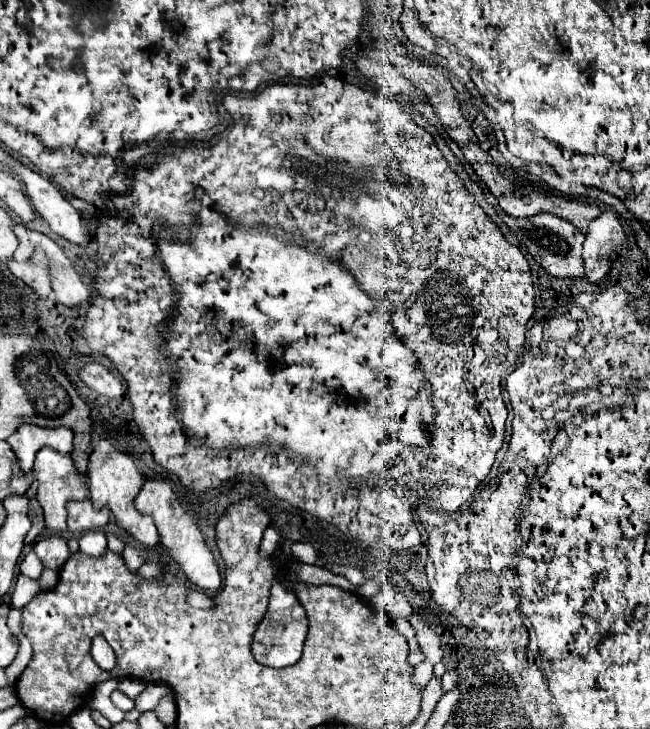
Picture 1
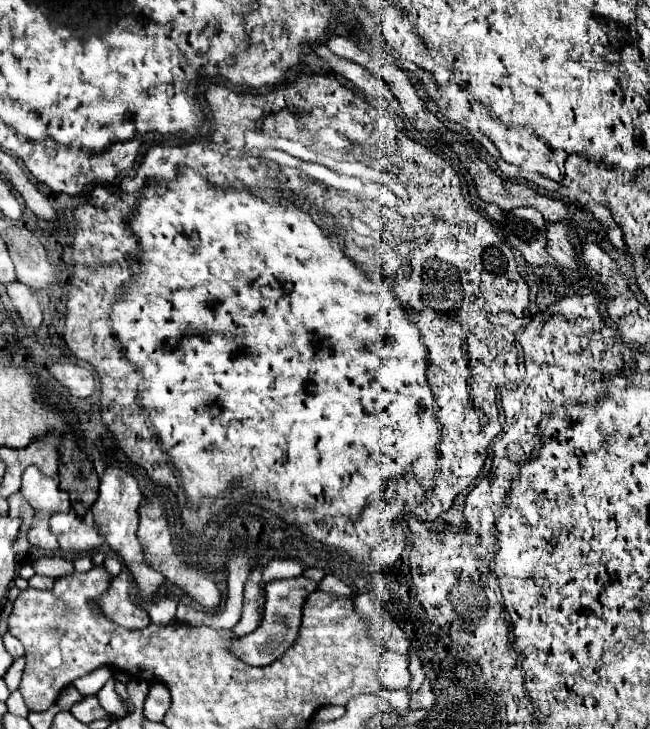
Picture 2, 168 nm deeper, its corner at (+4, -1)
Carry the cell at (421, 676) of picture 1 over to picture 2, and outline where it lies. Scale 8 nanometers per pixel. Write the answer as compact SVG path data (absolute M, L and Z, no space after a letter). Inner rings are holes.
M385 690L385 700L389 702L389 706L397 712L405 712L407 710L407 692L409 690Z

